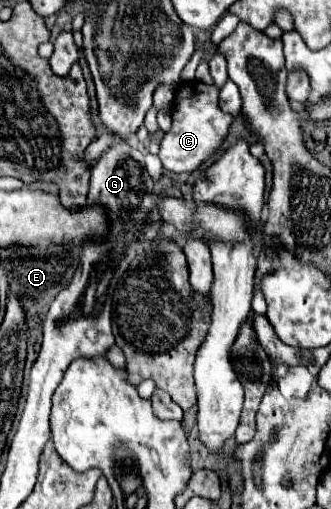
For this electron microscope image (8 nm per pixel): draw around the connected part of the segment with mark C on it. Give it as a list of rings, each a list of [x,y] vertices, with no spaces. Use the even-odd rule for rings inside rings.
[[[199,83],[199,93],[191,93],[191,97],[183,99],[183,107],[173,107],[171,119],[173,123],[161,143],[159,159],[163,167],[173,173],[193,173],[199,169],[199,165],[221,147],[233,121],[219,107],[219,89],[205,83]]]

